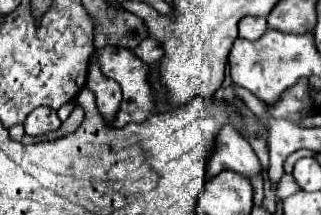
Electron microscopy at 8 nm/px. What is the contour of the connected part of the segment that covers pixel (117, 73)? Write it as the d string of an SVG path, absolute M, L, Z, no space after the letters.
M105 46L97 52L97 58L99 58L99 66L101 66L103 74L107 78L113 78L115 82L119 82L119 86L123 90L123 102L121 102L121 110L117 114L115 128L123 128L129 122L145 122L151 116L151 112L155 110L155 96L153 96L153 88L149 84L149 66L145 66L145 62L141 62L141 58L133 56L133 50L129 50L129 48Z

